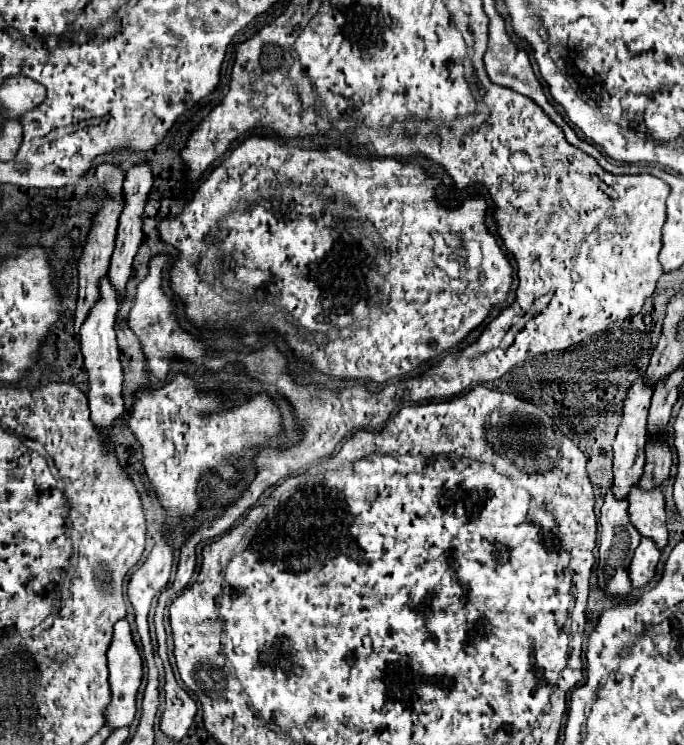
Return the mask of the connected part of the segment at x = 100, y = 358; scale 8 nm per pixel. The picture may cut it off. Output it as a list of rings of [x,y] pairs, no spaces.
[[[109,275],[99,279],[99,301],[91,307],[87,319],[83,321],[79,329],[79,341],[81,341],[81,353],[85,357],[85,369],[89,373],[89,409],[91,419],[103,433],[109,435],[109,427],[113,419],[117,419],[123,413],[123,397],[121,397],[121,383],[123,383],[123,367],[119,361],[119,347],[115,341],[115,321],[119,311],[119,295],[109,281]]]

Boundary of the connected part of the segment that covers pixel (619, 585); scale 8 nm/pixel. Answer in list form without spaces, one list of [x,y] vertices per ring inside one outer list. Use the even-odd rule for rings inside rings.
[[[609,487],[605,493],[605,503],[601,507],[601,537],[599,537],[599,561],[597,561],[597,577],[599,587],[609,595],[629,595],[631,591],[631,577],[629,577],[629,565],[633,559],[633,553],[639,545],[639,531],[629,521],[629,501],[619,499],[613,495],[613,489]]]

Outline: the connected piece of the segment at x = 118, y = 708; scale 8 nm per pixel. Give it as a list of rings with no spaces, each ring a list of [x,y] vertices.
[[[121,619],[121,621],[115,623],[113,639],[111,639],[111,645],[109,645],[109,651],[107,651],[107,659],[109,659],[109,685],[111,685],[113,699],[111,699],[111,705],[105,711],[105,719],[113,729],[117,729],[117,727],[129,725],[133,721],[133,717],[135,717],[135,697],[137,697],[137,691],[139,691],[139,685],[141,685],[141,679],[143,679],[143,659],[141,659],[139,649],[133,641],[131,627],[129,627],[127,619]]]

